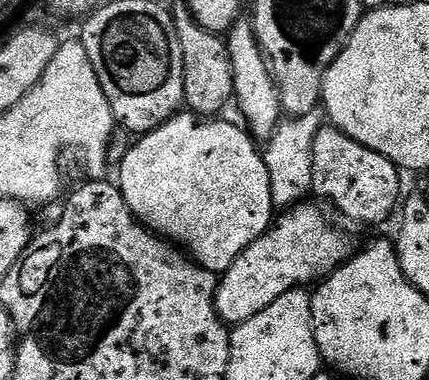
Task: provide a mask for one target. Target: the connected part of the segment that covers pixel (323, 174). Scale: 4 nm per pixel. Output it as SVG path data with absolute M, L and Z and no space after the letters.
M325 127L318 128L316 142L312 146L313 195L318 195L319 201L331 200L344 219L355 220L358 224L378 224L393 212L395 215L404 196L400 169L384 158L384 154L376 154L368 150L368 146L360 146L360 142L348 138L348 134L339 128Z

